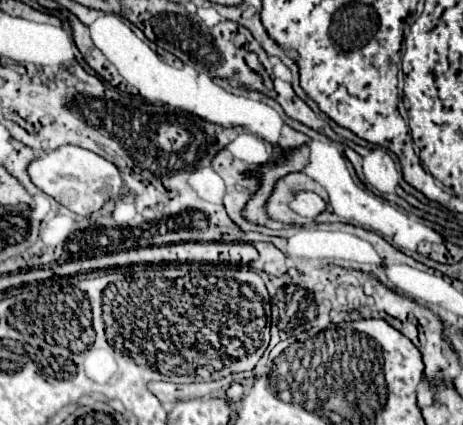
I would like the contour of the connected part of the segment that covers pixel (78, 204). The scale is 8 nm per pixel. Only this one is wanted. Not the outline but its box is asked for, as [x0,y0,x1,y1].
[28,146,124,216]

